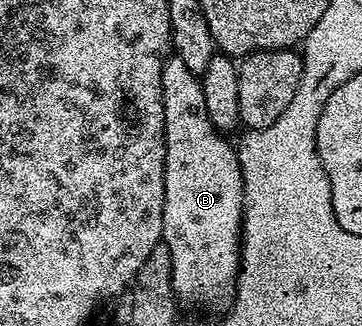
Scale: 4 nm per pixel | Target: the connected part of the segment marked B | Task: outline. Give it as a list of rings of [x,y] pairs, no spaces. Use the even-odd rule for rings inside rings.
[[[172,54],[164,58],[163,72],[161,73],[161,89],[163,90],[163,104],[165,105],[165,129],[167,130],[167,156],[165,157],[165,201],[163,202],[163,237],[171,260],[173,261],[173,285],[176,296],[180,300],[192,299],[195,303],[207,302],[215,307],[218,303],[224,305],[232,302],[235,294],[235,285],[239,278],[239,265],[241,262],[241,232],[243,230],[243,170],[239,164],[239,152],[234,146],[226,143],[224,136],[216,131],[214,125],[209,122],[209,109],[205,109],[205,93],[200,76],[194,75],[189,69],[185,69],[185,61],[181,57]]]

